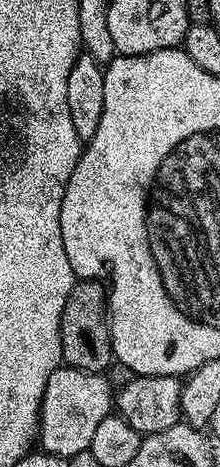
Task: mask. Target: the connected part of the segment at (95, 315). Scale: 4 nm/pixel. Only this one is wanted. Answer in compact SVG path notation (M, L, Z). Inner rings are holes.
M78 279L72 293L68 293L68 301L64 301L64 309L61 312L62 363L81 371L105 372L107 370L105 367L114 359L110 340L107 288L96 279Z

